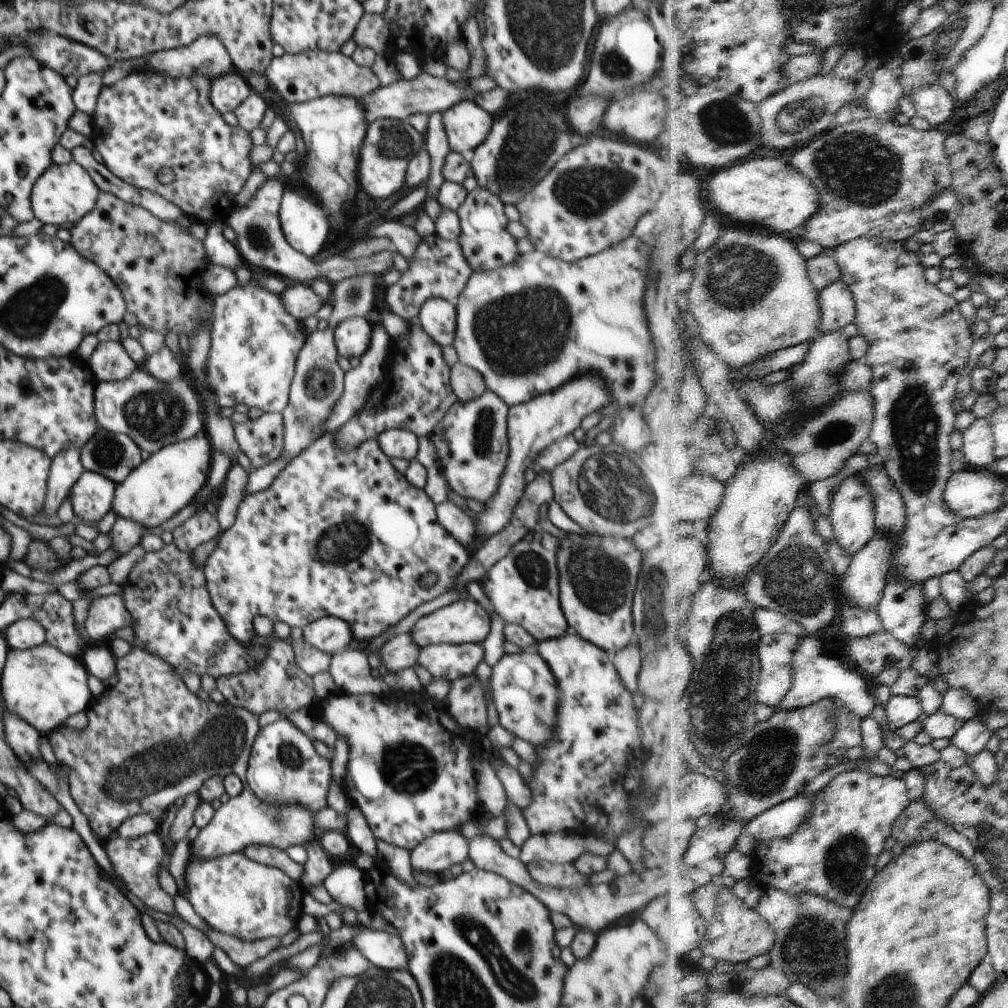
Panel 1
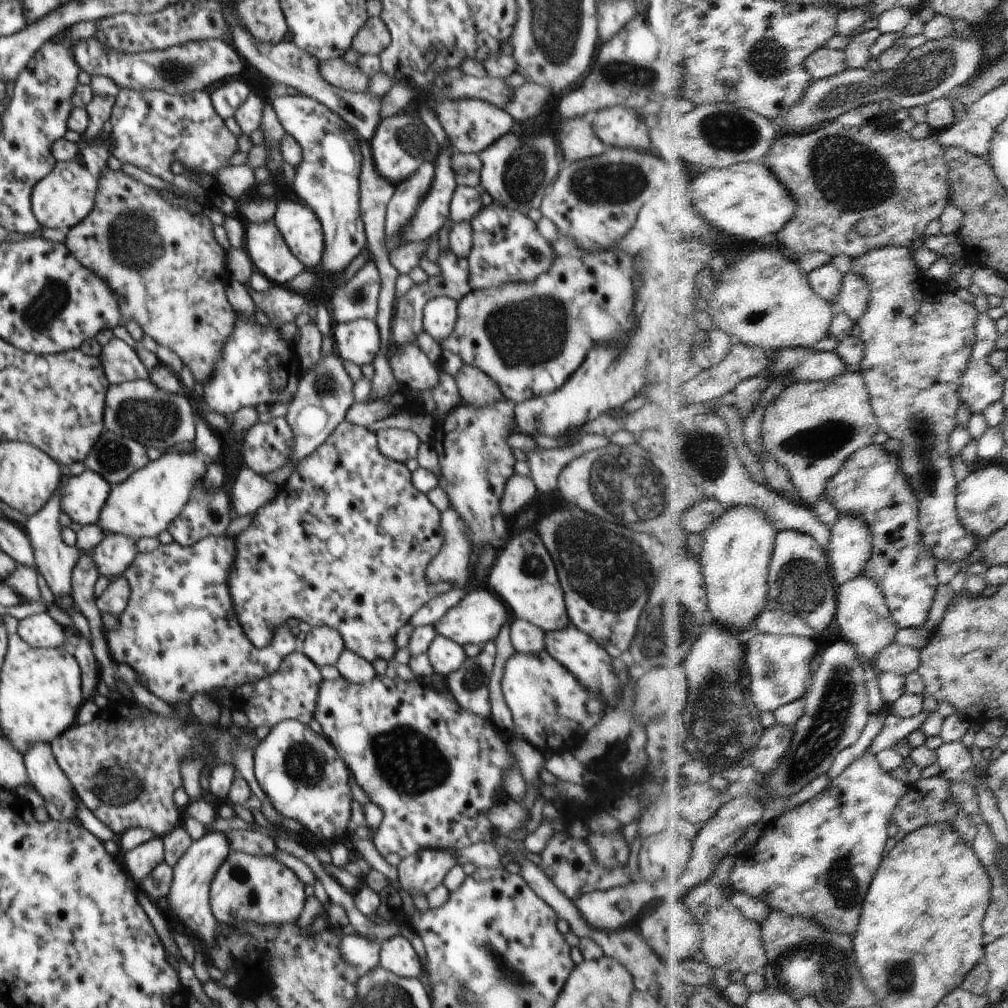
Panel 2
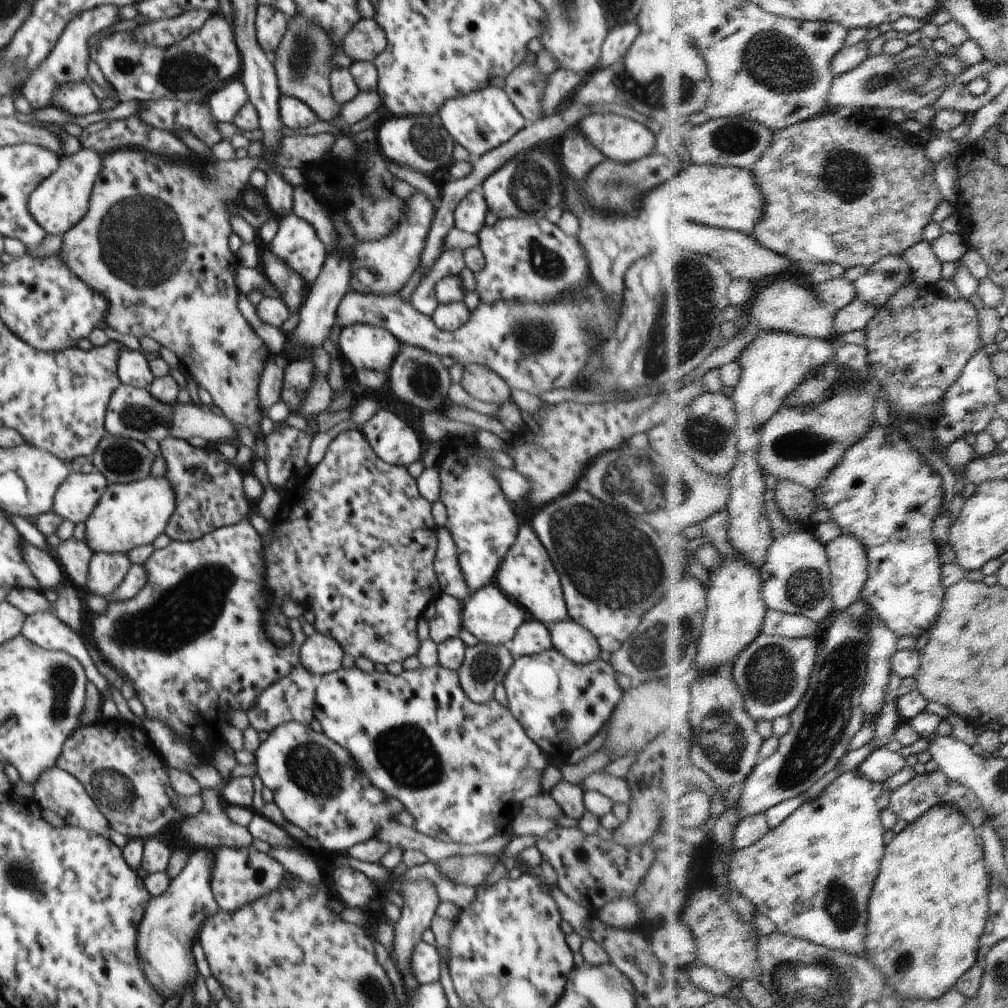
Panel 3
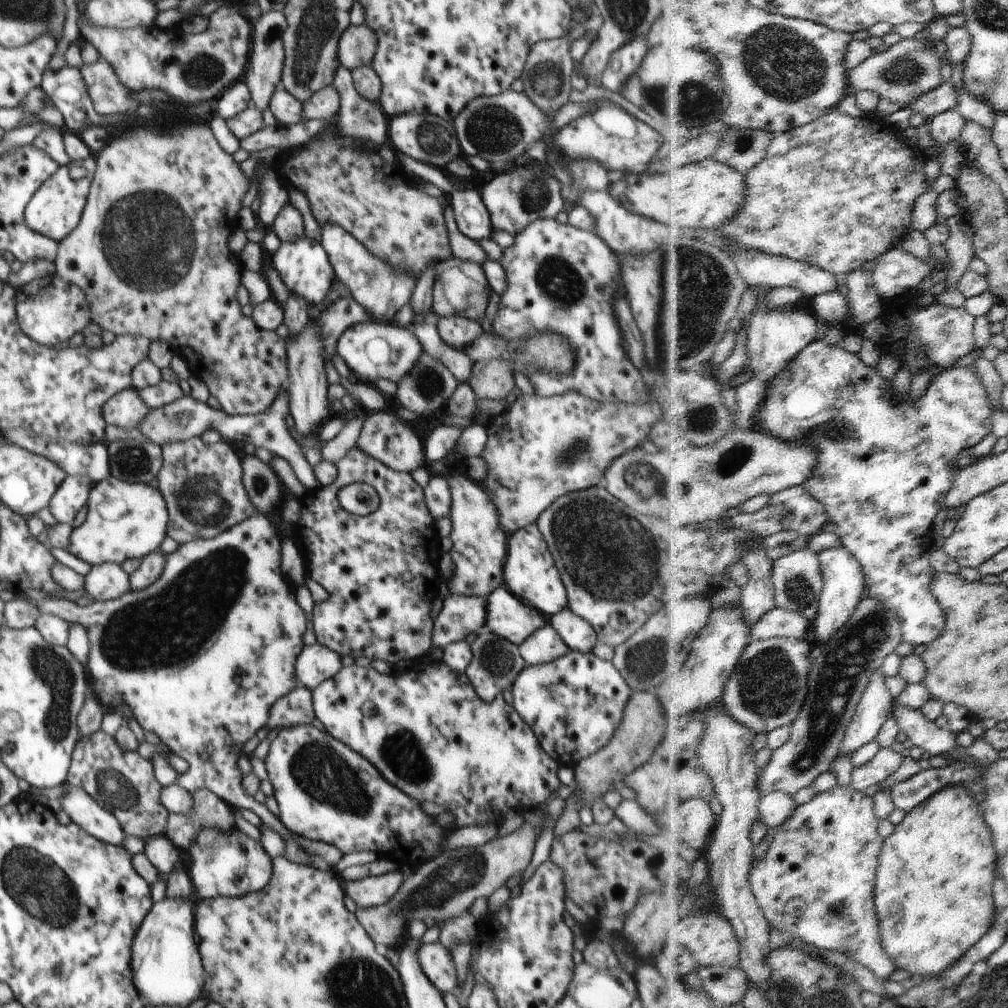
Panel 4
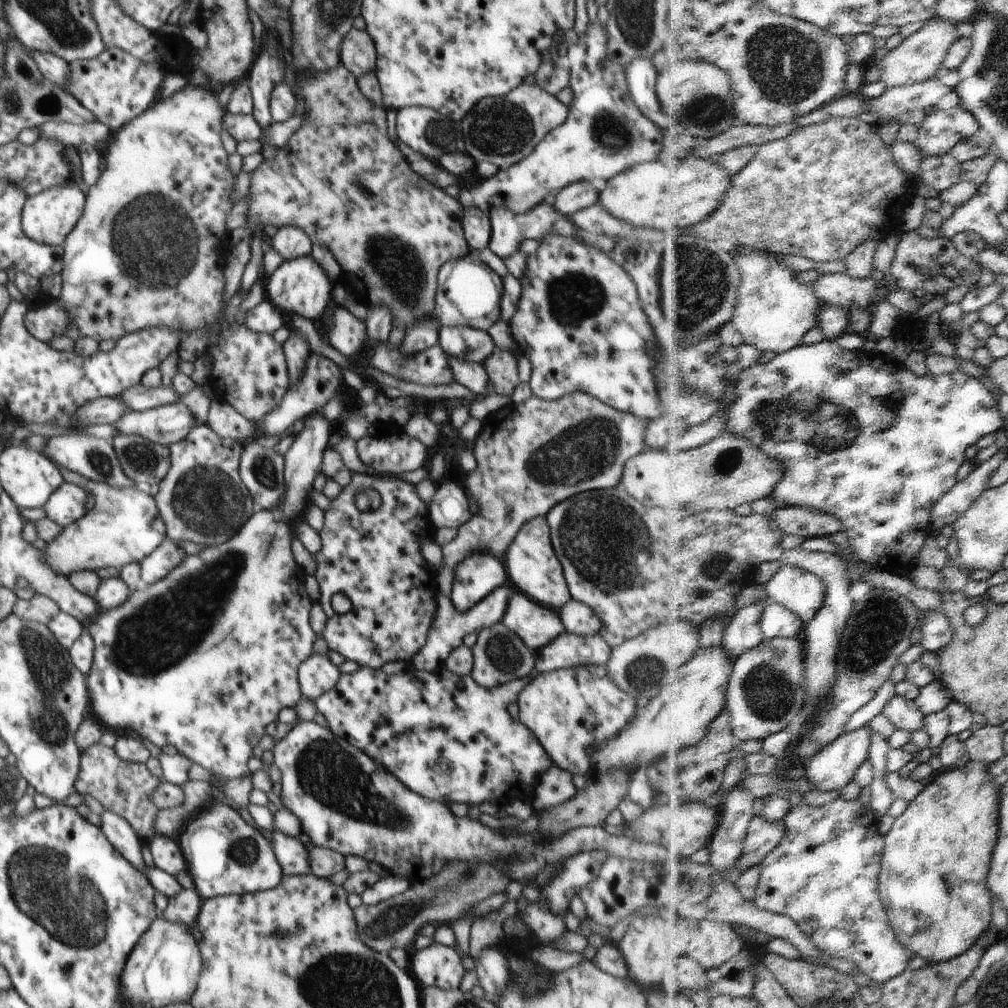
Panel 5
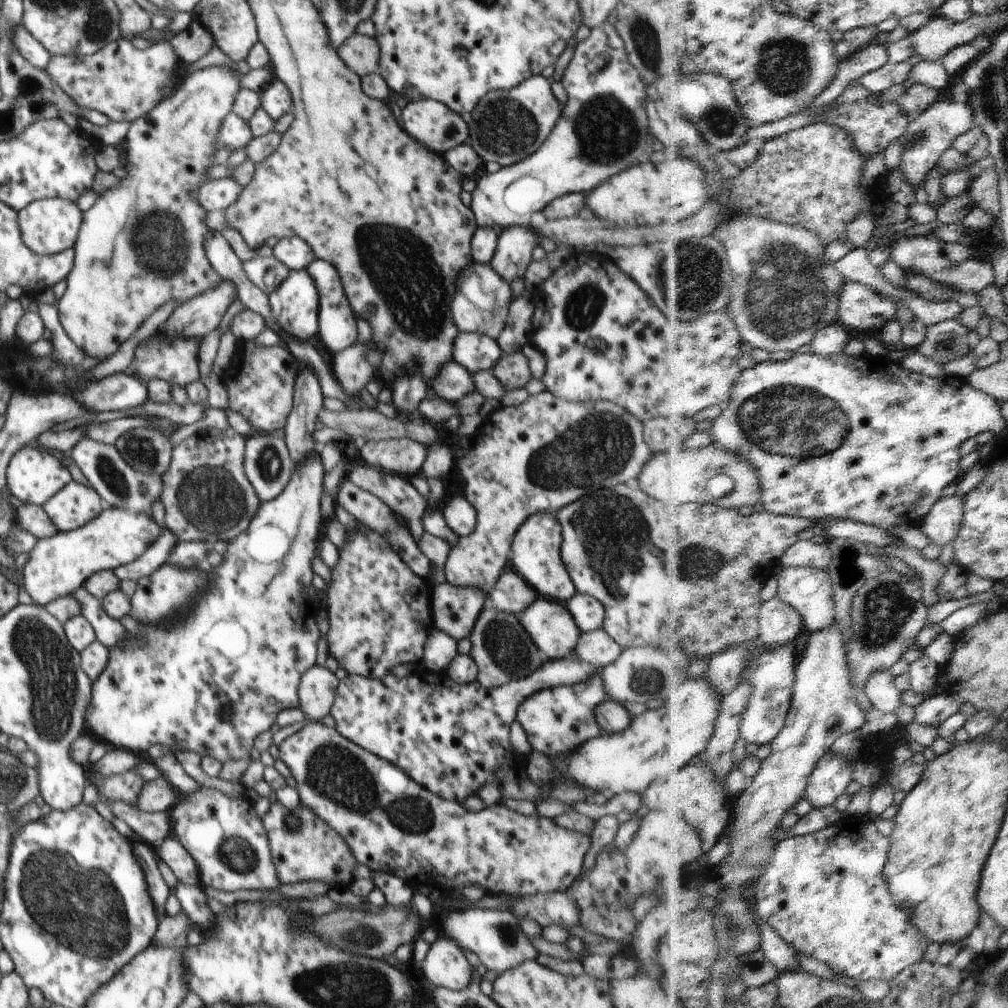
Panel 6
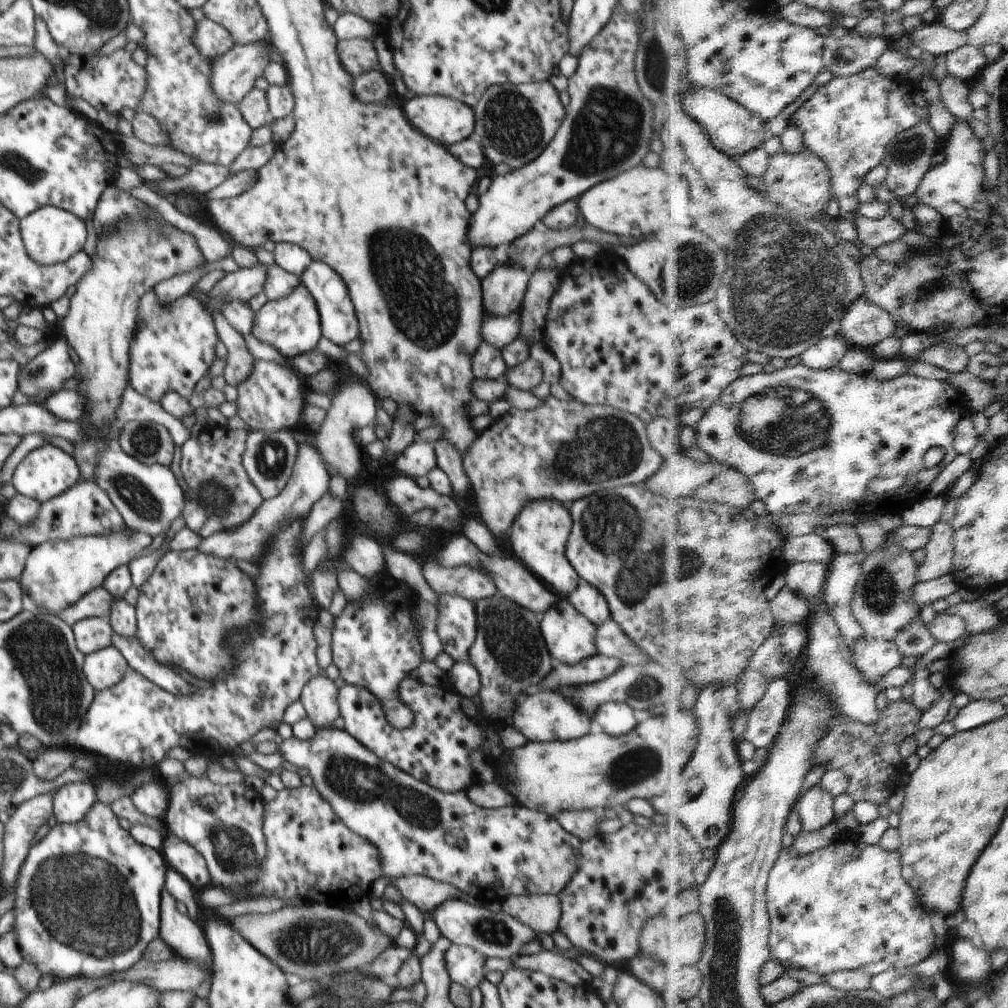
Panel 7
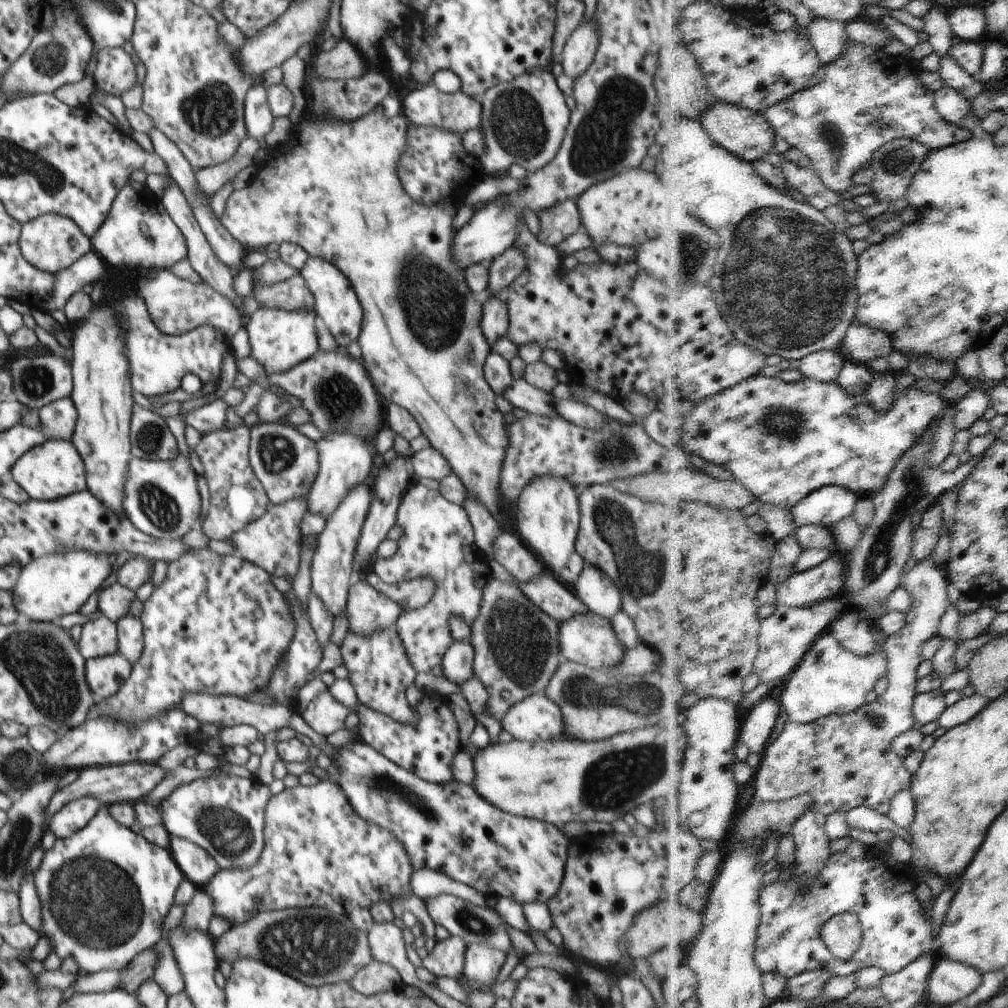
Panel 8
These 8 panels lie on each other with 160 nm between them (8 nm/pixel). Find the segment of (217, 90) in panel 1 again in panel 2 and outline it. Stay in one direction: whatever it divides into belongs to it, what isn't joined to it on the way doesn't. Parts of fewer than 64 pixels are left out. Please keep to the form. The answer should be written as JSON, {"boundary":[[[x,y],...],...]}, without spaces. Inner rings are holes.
{"boundary":[[[227,79],[215,90],[210,91],[210,99],[215,112],[225,120],[224,123],[228,130],[237,137],[240,137],[243,133],[236,122],[234,114],[246,102],[246,98],[250,94],[251,91],[246,82],[233,79]]]}

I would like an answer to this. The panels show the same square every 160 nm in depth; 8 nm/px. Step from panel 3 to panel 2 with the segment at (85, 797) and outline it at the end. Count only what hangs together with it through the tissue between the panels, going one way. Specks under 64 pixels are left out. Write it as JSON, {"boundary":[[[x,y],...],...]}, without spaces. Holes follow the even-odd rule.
{"boundary":[[[32,742],[21,754],[36,792],[46,802],[49,817],[69,821],[76,817],[76,797],[70,780],[60,770],[48,742]]]}

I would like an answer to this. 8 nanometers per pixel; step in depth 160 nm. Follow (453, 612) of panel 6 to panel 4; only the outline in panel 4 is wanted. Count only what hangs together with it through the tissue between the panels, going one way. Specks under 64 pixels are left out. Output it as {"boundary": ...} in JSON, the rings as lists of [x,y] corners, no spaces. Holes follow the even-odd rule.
{"boundary":[[[459,473],[445,475],[451,492],[451,511],[449,514],[452,530],[448,539],[452,541],[449,552],[452,559],[452,574],[445,590],[450,594],[467,597],[487,597],[500,585],[504,585],[503,566],[507,553],[506,534],[499,525],[498,511],[483,486]]]}

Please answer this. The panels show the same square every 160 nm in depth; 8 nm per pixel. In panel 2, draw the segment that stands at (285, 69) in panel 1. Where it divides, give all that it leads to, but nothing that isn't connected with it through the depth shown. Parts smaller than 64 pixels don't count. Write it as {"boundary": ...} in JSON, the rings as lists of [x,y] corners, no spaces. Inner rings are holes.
{"boundary":[[[344,59],[322,60],[318,64],[320,76],[335,88],[354,93],[367,93],[370,76],[360,71],[358,64],[348,64]]]}

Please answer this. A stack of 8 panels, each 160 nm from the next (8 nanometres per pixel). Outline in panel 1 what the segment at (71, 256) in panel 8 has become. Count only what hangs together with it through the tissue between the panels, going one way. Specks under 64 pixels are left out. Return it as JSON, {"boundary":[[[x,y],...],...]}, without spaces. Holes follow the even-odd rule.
{"boundary":[[[75,161],[67,164],[51,164],[31,190],[31,207],[35,217],[43,224],[75,224],[96,206],[99,197],[94,179]]]}

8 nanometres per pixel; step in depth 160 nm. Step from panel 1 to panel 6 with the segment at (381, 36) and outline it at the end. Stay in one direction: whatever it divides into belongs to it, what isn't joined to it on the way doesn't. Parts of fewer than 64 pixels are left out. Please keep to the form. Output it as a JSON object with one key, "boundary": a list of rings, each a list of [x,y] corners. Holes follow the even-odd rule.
{"boundary":[[[355,32],[337,48],[337,53],[359,77],[378,73],[380,70],[378,65],[381,52],[374,37]]]}

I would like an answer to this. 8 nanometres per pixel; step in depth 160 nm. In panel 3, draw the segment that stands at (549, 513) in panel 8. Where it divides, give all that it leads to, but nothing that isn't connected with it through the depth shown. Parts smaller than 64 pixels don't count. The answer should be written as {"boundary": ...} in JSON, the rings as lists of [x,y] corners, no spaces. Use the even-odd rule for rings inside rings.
{"boundary":[[[528,524],[519,526],[516,540],[500,563],[494,584],[514,603],[526,610],[531,620],[546,626],[560,622],[569,616],[560,576],[548,558],[546,548],[540,544],[538,535]]]}

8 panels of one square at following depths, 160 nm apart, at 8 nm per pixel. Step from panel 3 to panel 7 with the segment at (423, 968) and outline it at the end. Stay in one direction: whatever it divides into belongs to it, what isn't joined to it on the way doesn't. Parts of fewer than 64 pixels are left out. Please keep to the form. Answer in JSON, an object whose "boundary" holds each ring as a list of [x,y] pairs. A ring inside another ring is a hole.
{"boundary":[[[452,943],[445,954],[447,969],[452,981],[464,988],[473,989],[485,979],[487,957],[471,946]]]}

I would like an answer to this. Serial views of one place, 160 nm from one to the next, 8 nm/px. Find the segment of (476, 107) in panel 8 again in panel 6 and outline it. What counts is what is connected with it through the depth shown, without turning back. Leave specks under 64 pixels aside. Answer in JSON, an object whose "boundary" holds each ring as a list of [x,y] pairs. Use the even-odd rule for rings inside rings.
{"boundary":[[[434,99],[410,100],[402,109],[403,129],[412,137],[427,146],[431,151],[442,156],[447,150],[455,146],[469,143],[469,126],[467,118],[454,112],[443,102]]]}

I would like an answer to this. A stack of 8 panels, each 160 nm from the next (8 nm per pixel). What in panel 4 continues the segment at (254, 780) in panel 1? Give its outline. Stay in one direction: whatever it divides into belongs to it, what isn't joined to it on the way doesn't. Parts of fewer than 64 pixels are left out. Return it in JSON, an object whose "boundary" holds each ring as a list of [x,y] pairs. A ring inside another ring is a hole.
{"boundary":[[[312,723],[284,727],[272,741],[270,750],[264,761],[268,771],[268,778],[273,784],[273,795],[277,800],[280,811],[280,814],[278,814],[279,819],[291,833],[299,837],[304,837],[305,839],[310,839],[311,841],[334,845],[338,850],[341,850],[344,855],[358,851],[372,851],[375,852],[379,858],[393,860],[395,863],[398,863],[399,866],[408,864],[408,866],[418,868],[421,864],[424,864],[426,861],[442,853],[442,842],[444,842],[445,837],[450,834],[451,830],[438,826],[434,821],[434,817],[424,812],[419,801],[404,794],[397,786],[391,785],[366,757],[362,756],[353,748],[346,746],[346,744],[340,742],[338,739],[335,739],[328,731],[322,732],[317,729],[316,726],[312,725]]]}

